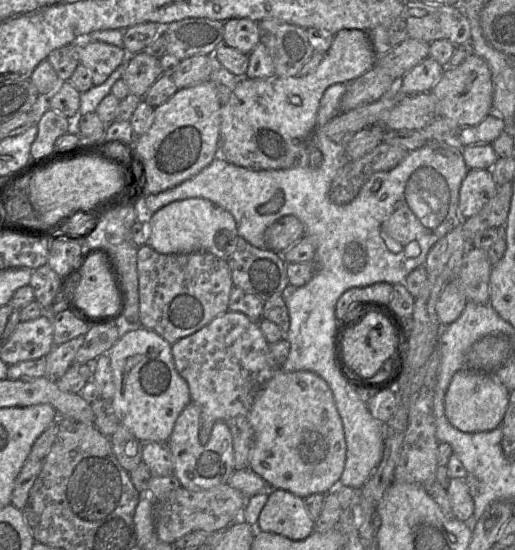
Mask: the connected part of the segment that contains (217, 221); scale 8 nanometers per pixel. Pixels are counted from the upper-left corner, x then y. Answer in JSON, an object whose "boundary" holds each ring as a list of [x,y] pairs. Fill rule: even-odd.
{"boundary":[[[204,198],[177,200],[144,217],[149,227],[147,245],[159,254],[207,252],[221,258],[221,248],[236,246],[239,236],[232,214]]]}

